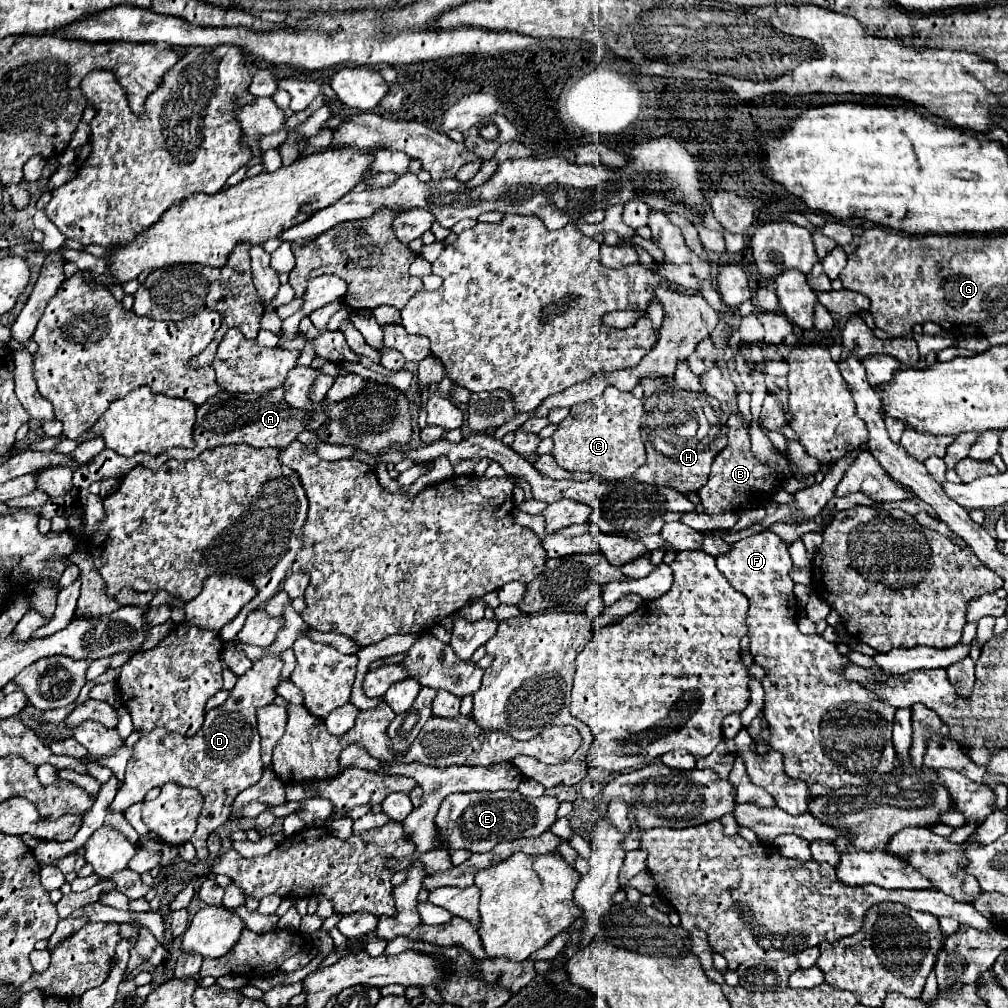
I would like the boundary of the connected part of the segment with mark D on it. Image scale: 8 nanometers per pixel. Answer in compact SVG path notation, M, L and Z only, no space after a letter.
M265 655L263 661L253 661L253 667L237 679L229 699L223 705L207 711L203 727L193 737L169 733L167 729L155 729L143 735L133 745L133 755L125 769L125 781L115 795L115 801L109 805L109 811L123 813L129 805L141 803L149 789L161 787L165 783L199 789L205 797L205 805L191 843L197 849L197 859L207 863L209 851L205 849L205 841L209 833L229 819L229 807L237 793L255 785L263 775L257 733L257 707L273 703L277 695L275 689L281 683L281 669L283 661L279 655Z

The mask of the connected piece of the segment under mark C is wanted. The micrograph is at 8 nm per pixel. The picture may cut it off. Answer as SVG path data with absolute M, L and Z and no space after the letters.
M607 387L599 397L571 407L565 421L553 433L553 451L557 465L567 471L591 471L605 479L631 477L645 463L645 447L641 441L643 401L631 393Z

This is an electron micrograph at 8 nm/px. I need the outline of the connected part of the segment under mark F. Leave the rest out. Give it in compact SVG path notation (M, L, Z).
M761 531L757 535L745 537L733 545L729 555L717 557L717 569L725 575L733 589L739 589L749 599L747 627L751 639L751 655L757 665L761 665L767 675L761 681L765 689L763 715L769 723L771 739L769 745L783 755L785 773L793 779L801 779L807 785L819 783L827 789L839 787L861 787L879 781L883 775L893 771L893 717L897 709L883 705L871 689L847 681L839 669L849 665L849 657L837 651L835 643L829 643L819 635L803 635L797 629L797 597L793 593L793 579L789 577L793 563L785 541L781 541L773 531Z

